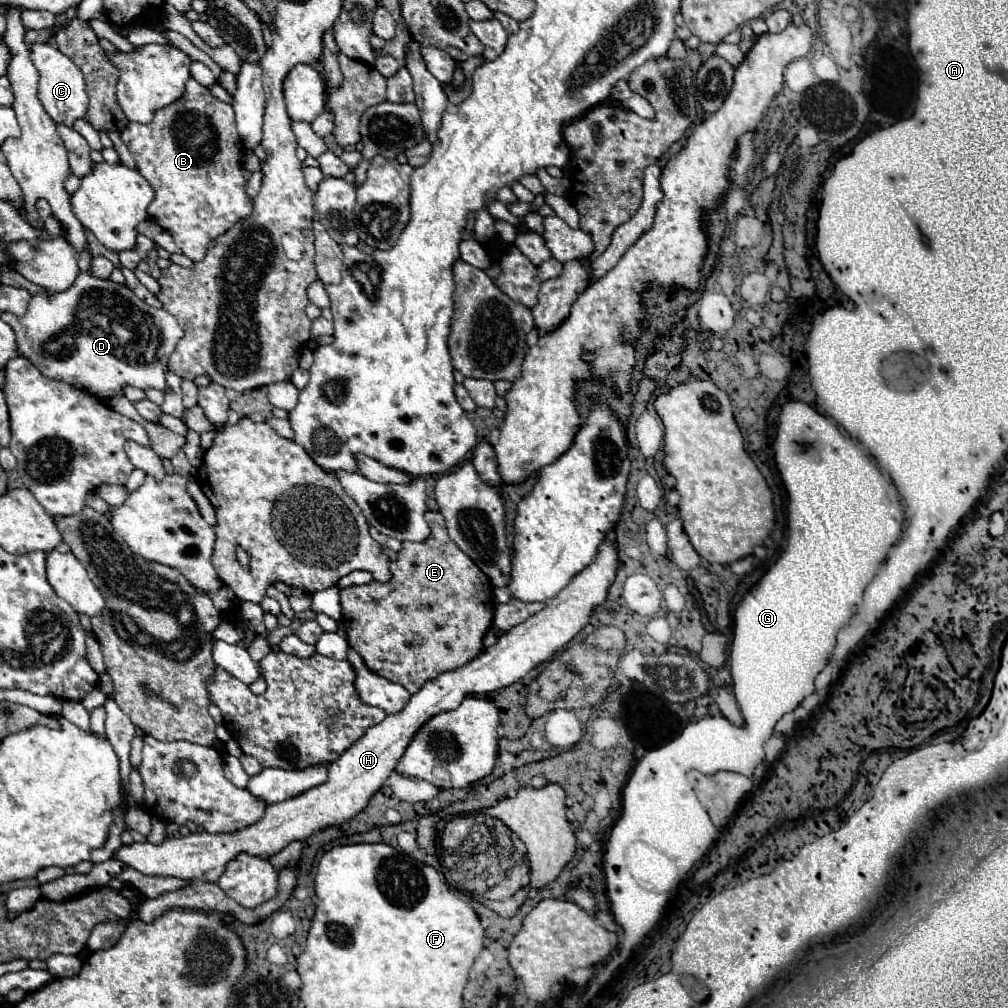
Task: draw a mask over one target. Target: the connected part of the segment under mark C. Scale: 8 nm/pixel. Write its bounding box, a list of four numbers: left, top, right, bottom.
[32,43,88,127]

